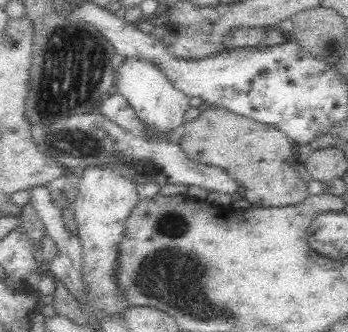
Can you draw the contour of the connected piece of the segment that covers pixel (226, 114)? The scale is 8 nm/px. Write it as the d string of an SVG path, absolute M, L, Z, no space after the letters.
M210 104L197 117L182 124L182 139L178 142L191 160L224 168L244 191L246 200L255 207L285 207L299 204L308 196L307 186L297 177L297 160L294 144L289 135L273 124L263 124L250 116L243 116L225 106Z

